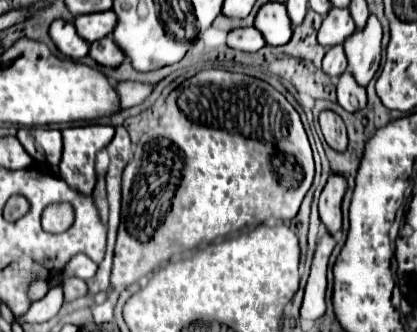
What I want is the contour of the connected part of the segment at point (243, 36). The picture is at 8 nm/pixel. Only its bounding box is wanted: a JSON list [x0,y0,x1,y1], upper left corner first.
[228,27,266,51]

